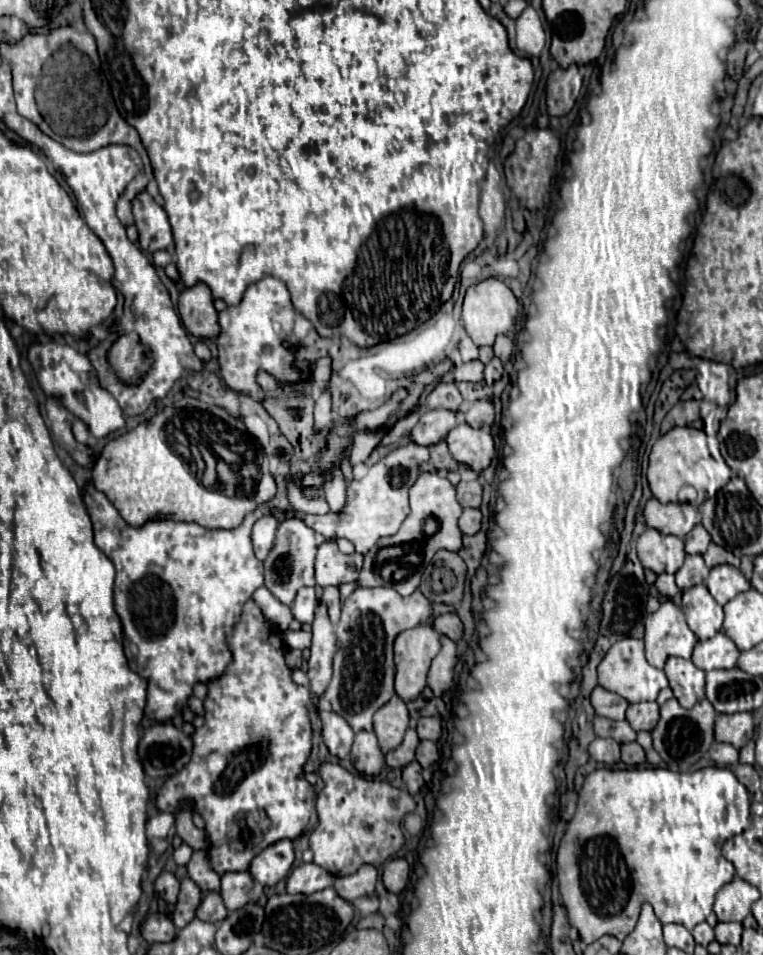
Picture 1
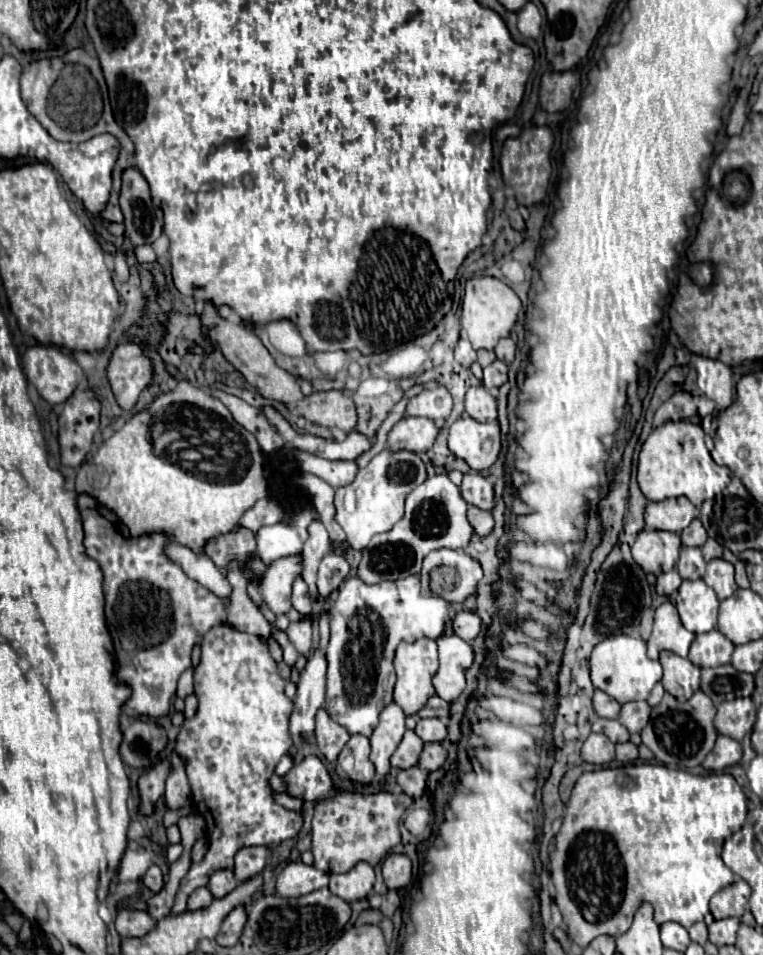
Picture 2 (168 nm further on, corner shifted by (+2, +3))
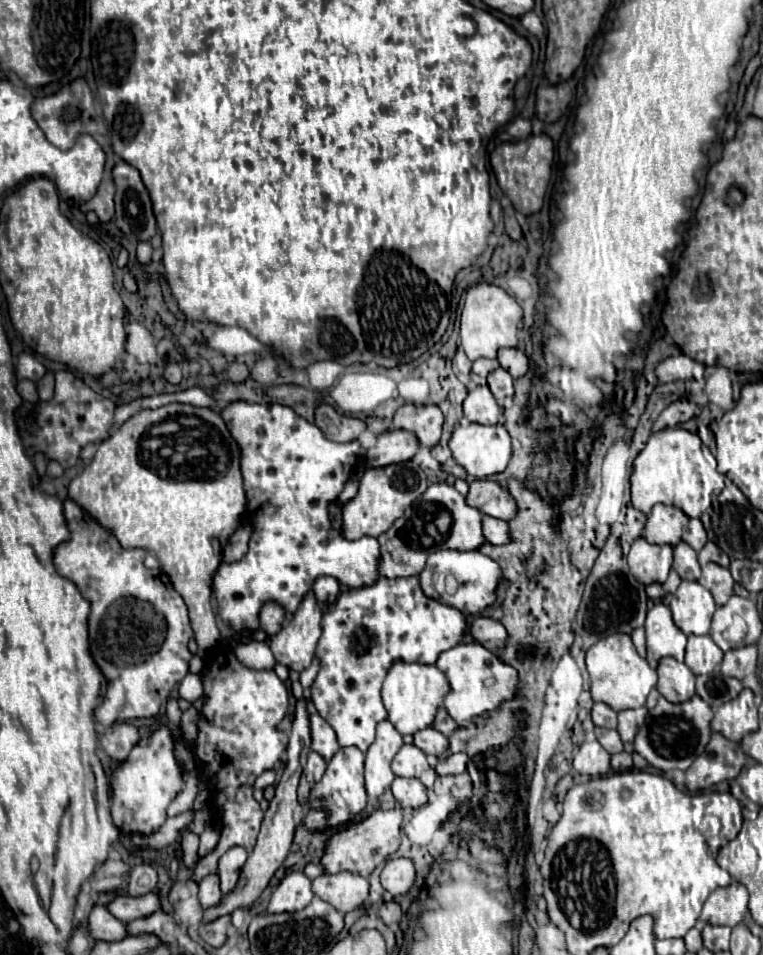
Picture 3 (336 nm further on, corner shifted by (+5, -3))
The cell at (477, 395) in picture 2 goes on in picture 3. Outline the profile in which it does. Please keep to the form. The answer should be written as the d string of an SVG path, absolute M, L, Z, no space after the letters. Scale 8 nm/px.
M475 386L467 394L463 402L463 412L467 420L477 424L497 424L501 418L501 408L487 386Z

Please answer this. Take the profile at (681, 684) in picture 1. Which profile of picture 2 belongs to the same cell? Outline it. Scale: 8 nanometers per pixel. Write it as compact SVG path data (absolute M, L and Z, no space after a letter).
M662 652L660 664L664 668L664 690L672 694L678 702L686 702L700 688L700 668L688 658L672 652Z

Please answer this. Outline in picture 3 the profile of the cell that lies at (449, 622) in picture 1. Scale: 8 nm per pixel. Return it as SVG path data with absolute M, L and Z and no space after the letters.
M477 616L473 618L471 622L471 634L473 638L483 644L485 648L489 650L503 650L505 648L505 642L509 638L505 626L499 622L499 620L493 620L493 618L485 618L485 616Z

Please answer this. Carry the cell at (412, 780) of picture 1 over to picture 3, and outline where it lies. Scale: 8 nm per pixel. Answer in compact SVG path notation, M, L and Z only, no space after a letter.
M395 778L391 792L395 800L405 808L419 808L427 804L427 788L417 778Z

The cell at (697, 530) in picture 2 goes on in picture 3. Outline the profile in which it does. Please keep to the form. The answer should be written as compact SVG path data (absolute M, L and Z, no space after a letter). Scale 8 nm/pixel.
M699 518L689 520L689 524L687 524L685 532L683 532L683 542L687 542L687 544L689 544L693 550L697 550L697 552L705 546L705 542L707 542L707 532L705 532L705 528L703 528L703 524L701 524Z

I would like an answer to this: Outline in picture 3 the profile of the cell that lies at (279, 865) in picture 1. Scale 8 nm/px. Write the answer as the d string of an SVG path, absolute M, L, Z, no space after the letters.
M231 848L229 852L225 852L225 856L221 856L219 860L219 878L221 878L221 892L227 894L235 888L237 878L239 878L239 870L245 864L245 848Z

